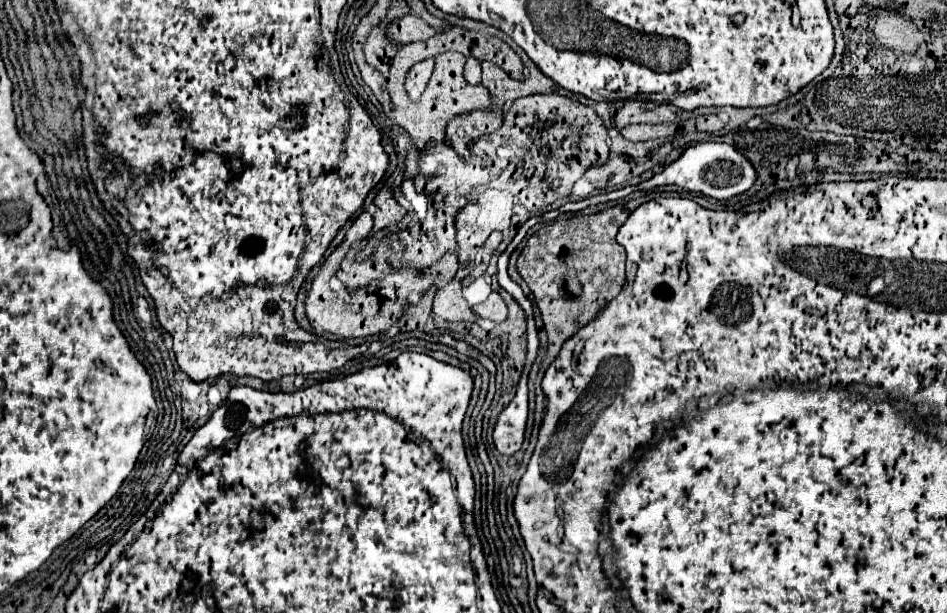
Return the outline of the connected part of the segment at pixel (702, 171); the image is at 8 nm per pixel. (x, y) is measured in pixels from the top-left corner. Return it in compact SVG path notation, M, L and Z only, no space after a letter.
M699 142L699 144L689 146L663 172L655 174L651 180L639 184L637 188L649 190L649 188L665 186L665 184L675 184L689 192L701 192L715 200L727 200L731 196L737 196L737 194L743 194L745 190L749 190L753 186L753 182L755 182L755 170L753 170L751 162L743 154L739 154L733 146L721 144L721 142Z

